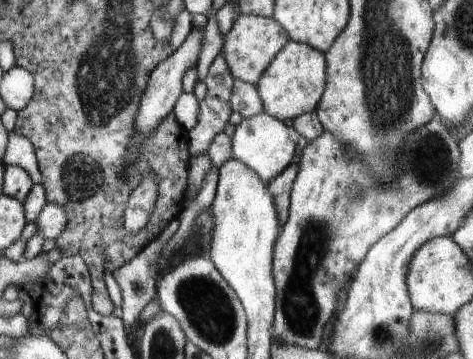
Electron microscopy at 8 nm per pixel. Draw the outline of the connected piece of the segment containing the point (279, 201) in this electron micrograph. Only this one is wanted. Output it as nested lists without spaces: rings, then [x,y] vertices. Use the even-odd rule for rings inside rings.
[[[291,162],[281,173],[277,174],[270,182],[265,182],[269,193],[273,196],[280,231],[288,220],[288,209],[290,206],[290,191],[294,184],[299,166]]]

